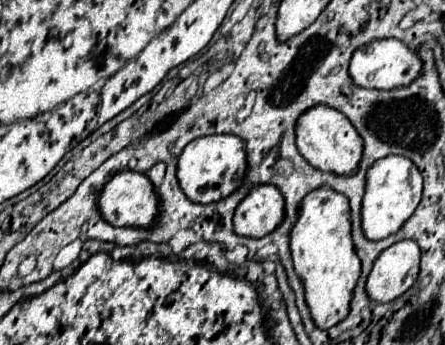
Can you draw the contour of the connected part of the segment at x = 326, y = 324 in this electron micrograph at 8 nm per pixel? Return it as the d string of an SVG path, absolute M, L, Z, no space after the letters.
M317 187L303 197L297 211L297 223L289 233L293 265L305 283L305 299L315 325L329 329L347 317L353 289L361 275L361 261L351 241L349 201L329 187Z

